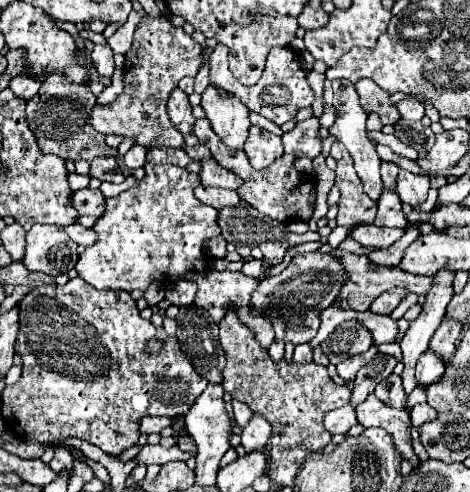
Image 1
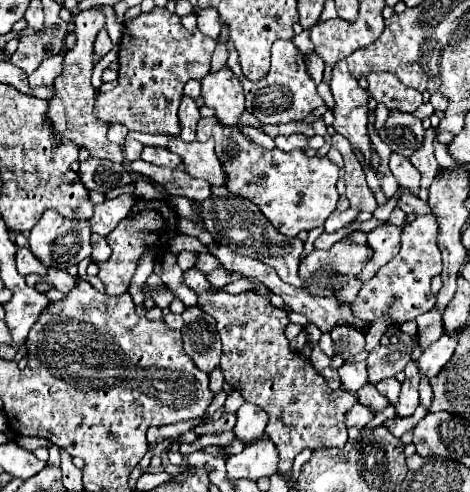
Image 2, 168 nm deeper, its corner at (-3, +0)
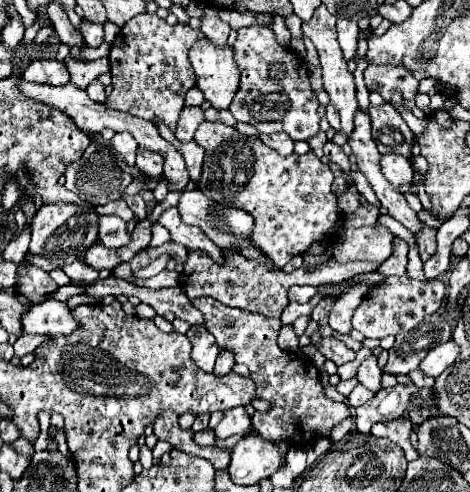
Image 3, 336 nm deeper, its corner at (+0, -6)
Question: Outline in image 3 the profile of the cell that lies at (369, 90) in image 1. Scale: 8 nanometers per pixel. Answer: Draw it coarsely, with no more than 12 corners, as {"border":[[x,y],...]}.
{"border":[[405,67],[365,69],[365,85],[385,103],[415,107],[419,81]]}

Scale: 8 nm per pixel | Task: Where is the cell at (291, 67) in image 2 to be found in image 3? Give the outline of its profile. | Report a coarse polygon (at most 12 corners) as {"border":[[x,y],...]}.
{"border":[[269,15],[239,29],[229,111],[259,133],[307,141],[319,101],[307,62]]}

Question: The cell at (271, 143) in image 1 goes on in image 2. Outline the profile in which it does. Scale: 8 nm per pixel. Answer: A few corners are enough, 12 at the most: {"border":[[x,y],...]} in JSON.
{"border":[[242,127],[250,141],[266,149],[276,147],[262,129]]}

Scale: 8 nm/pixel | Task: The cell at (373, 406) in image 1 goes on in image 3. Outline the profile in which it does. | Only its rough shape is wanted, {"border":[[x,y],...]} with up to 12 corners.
{"border":[[357,385],[347,399],[351,407],[373,399],[367,387]]}

